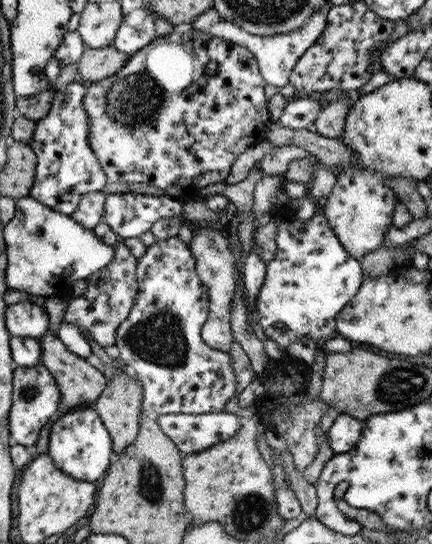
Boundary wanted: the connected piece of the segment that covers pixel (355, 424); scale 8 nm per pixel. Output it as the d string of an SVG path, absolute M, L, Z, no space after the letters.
M341 413L334 420L328 432L328 444L335 454L340 454L355 447L364 431L364 421Z

